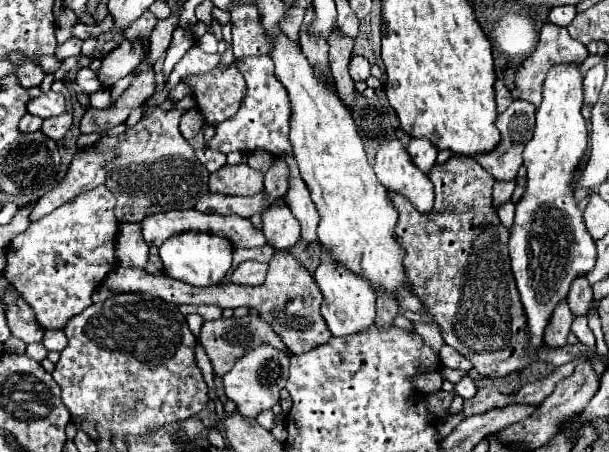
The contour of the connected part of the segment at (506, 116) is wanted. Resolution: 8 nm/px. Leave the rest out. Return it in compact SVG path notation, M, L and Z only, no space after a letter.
M514 100L496 118L496 128L500 130L500 144L496 150L474 156L474 160L496 180L516 178L516 172L522 166L522 150L528 138L532 138L534 112L536 108L528 106L528 102Z

